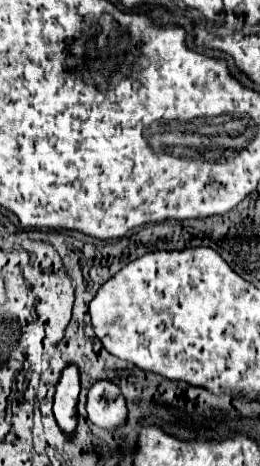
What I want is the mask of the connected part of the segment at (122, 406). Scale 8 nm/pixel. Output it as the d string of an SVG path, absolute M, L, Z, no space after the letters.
M100 379L88 391L86 411L92 423L102 429L112 429L126 421L126 399L114 381Z

